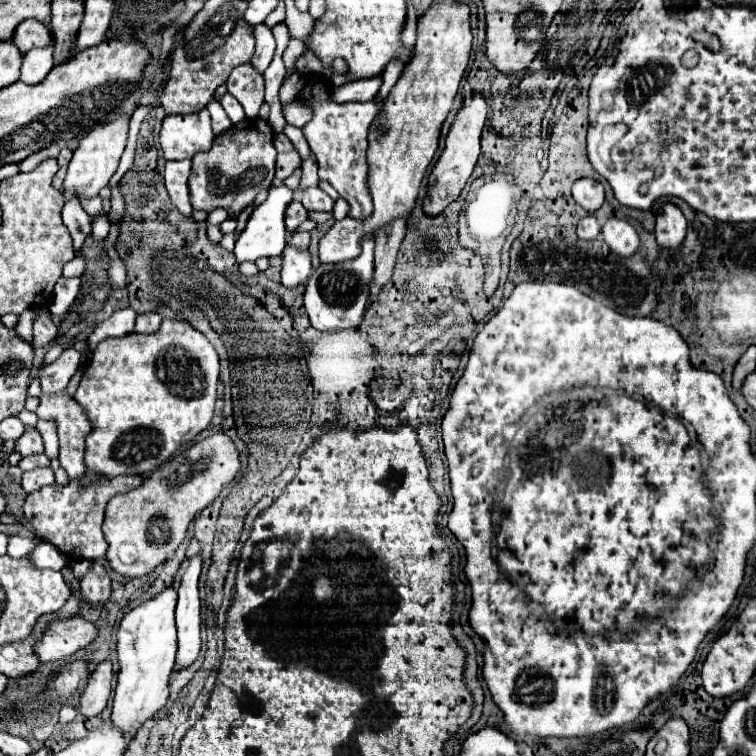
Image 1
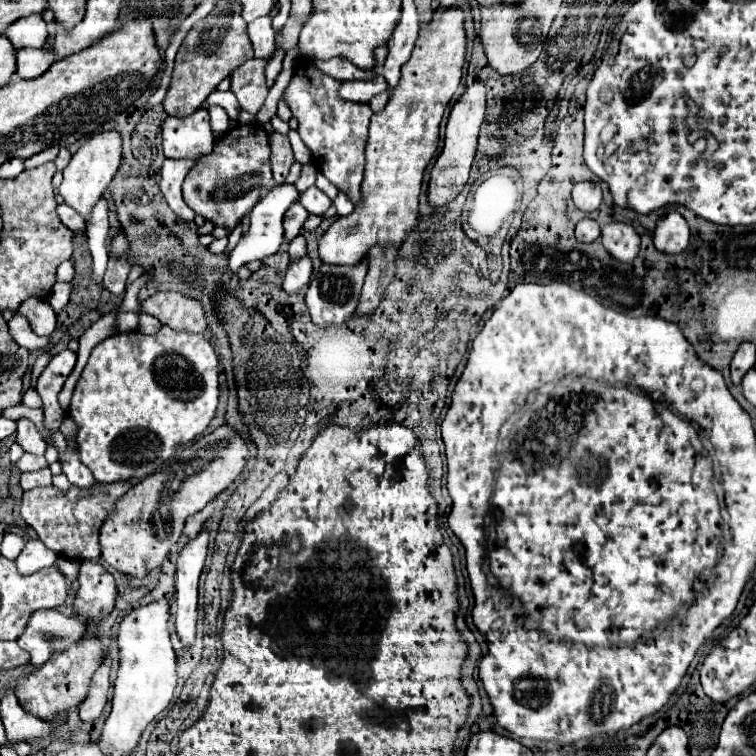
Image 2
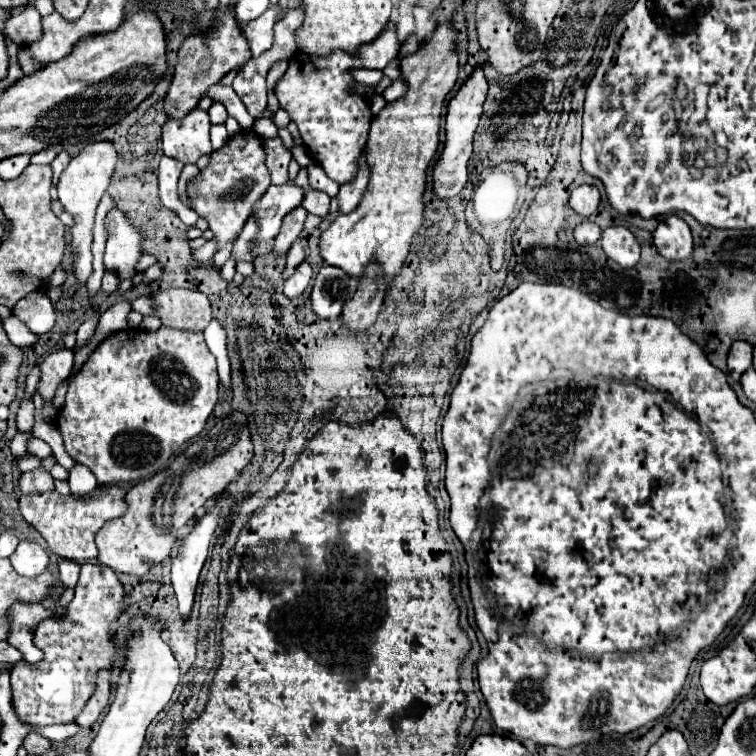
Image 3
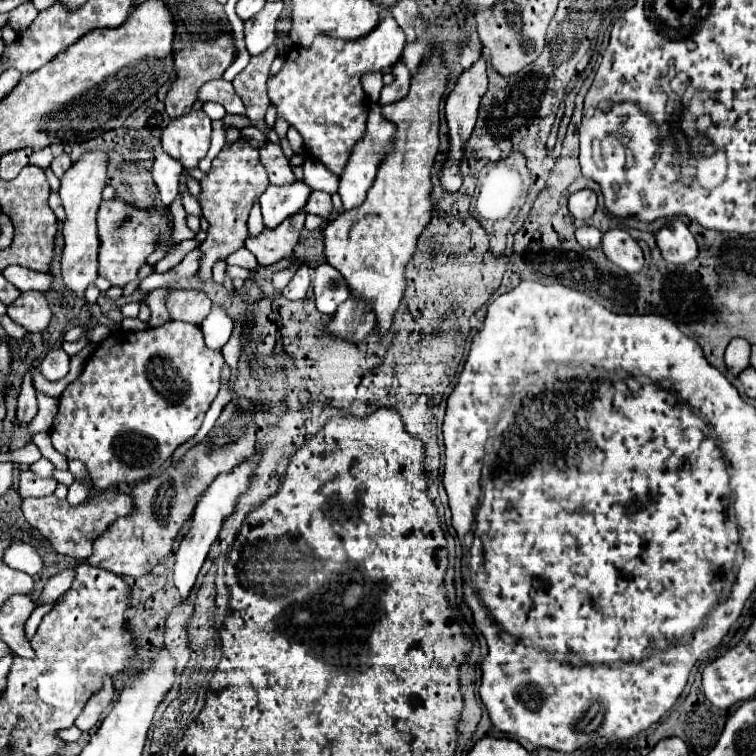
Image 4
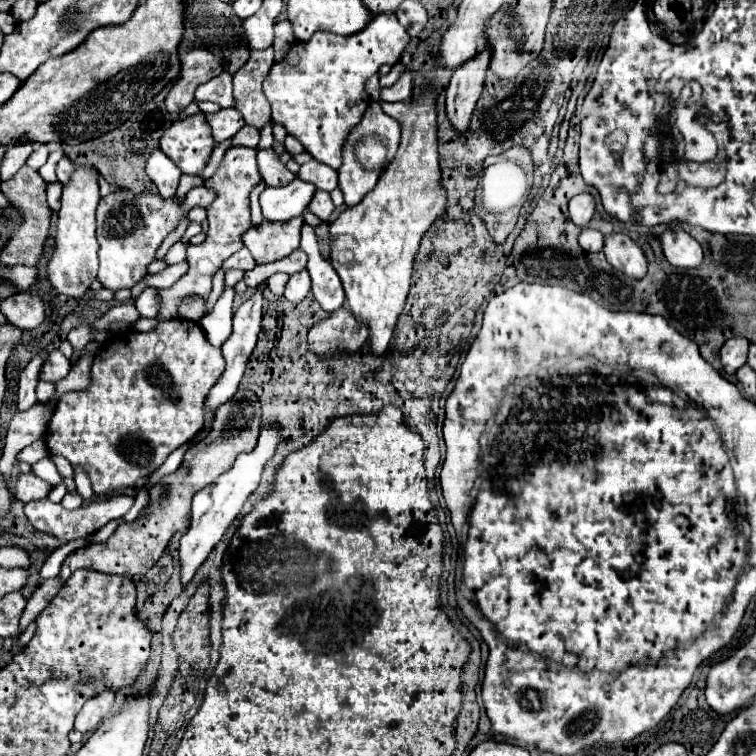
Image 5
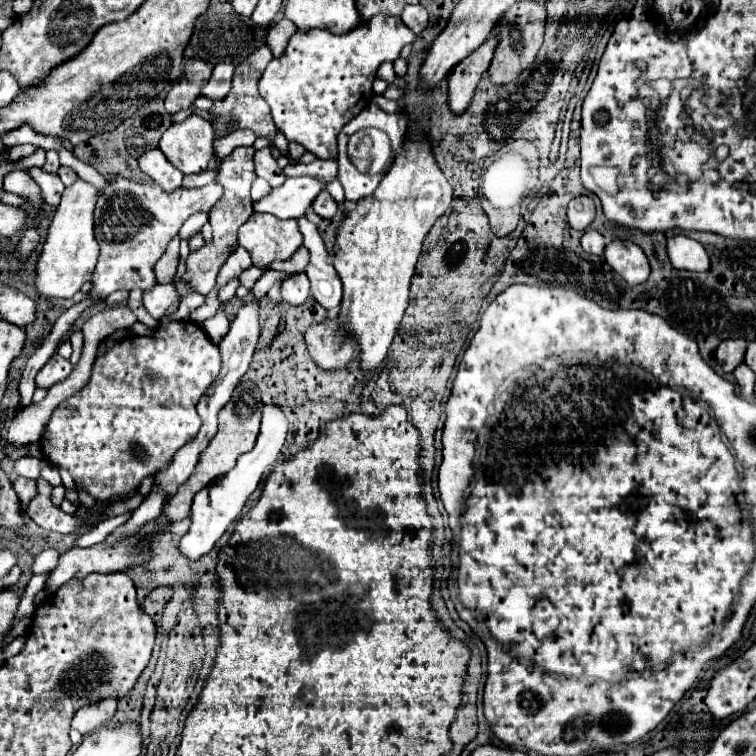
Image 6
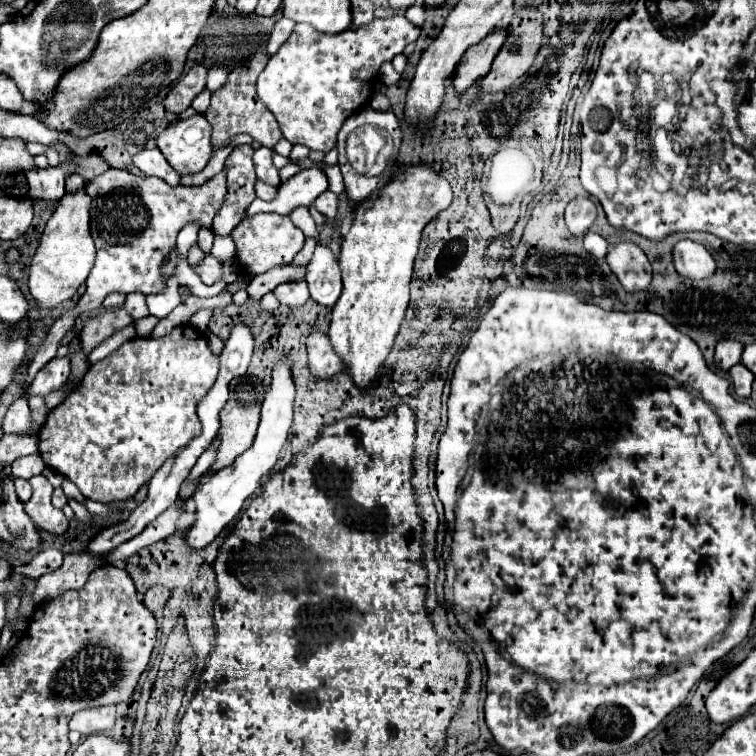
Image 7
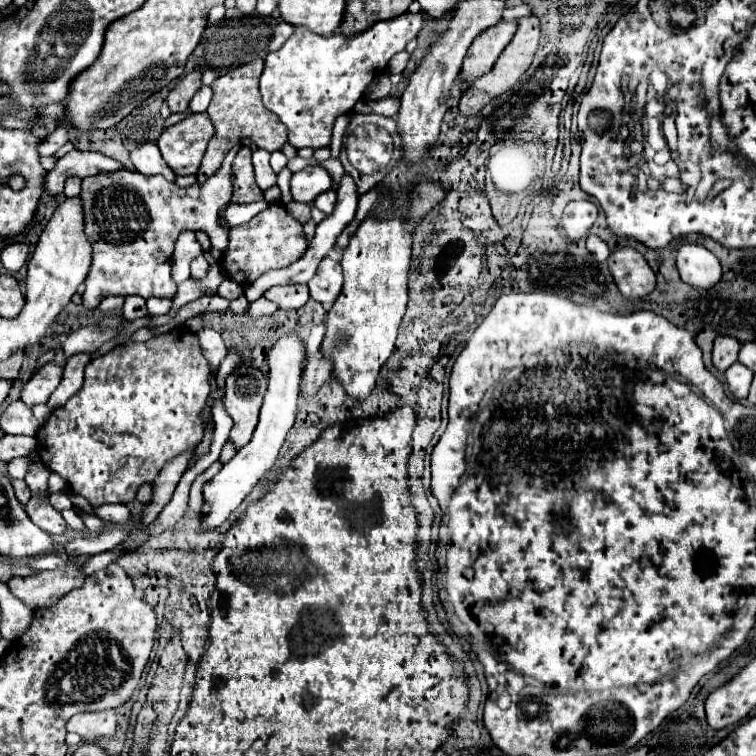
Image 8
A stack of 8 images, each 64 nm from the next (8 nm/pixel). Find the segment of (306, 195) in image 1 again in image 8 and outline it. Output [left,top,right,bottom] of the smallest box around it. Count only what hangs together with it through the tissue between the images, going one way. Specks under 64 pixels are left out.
[314,188,336,214]

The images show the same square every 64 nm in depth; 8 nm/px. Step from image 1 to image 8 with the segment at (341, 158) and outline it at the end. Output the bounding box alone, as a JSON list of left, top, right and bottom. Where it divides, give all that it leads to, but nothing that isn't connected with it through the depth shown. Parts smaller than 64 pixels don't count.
[260,12,422,150]

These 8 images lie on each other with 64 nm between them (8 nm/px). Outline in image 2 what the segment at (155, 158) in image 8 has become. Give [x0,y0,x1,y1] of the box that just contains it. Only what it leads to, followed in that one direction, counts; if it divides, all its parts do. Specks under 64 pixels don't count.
[160,158,194,222]

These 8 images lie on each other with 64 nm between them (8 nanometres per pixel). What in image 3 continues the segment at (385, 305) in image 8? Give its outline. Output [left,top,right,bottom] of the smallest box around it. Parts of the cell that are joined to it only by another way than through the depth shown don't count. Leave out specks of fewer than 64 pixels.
[320,22,458,290]

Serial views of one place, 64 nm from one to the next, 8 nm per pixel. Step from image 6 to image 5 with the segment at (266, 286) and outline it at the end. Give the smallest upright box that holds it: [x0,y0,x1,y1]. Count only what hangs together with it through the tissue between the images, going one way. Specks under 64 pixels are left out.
[194,284,262,446]

